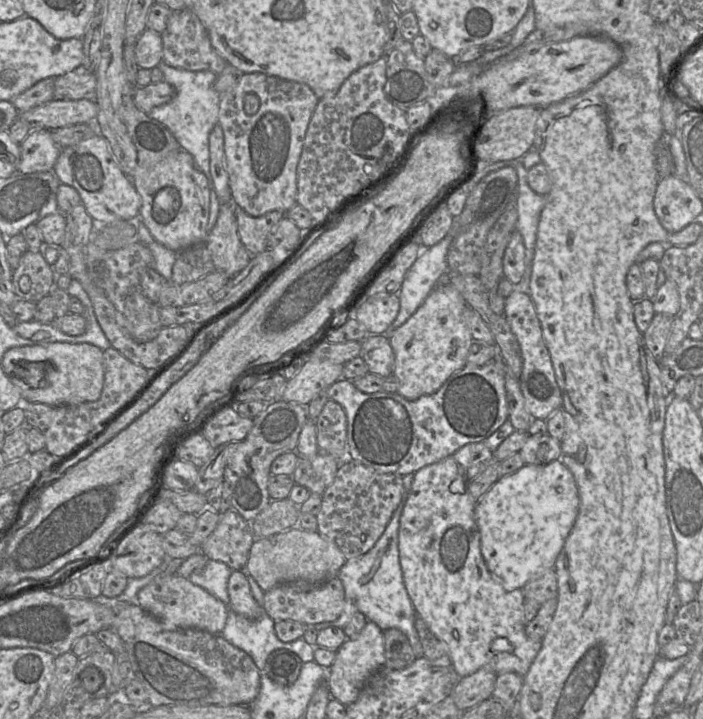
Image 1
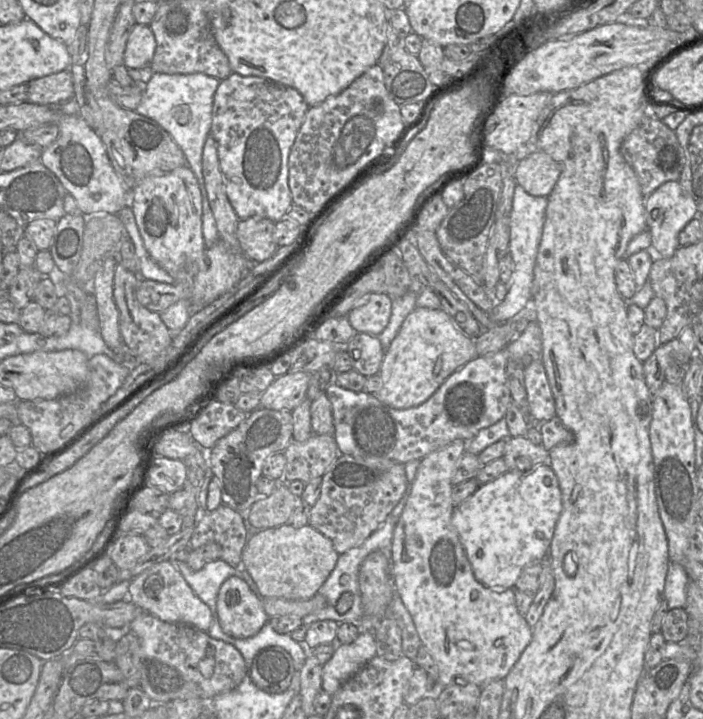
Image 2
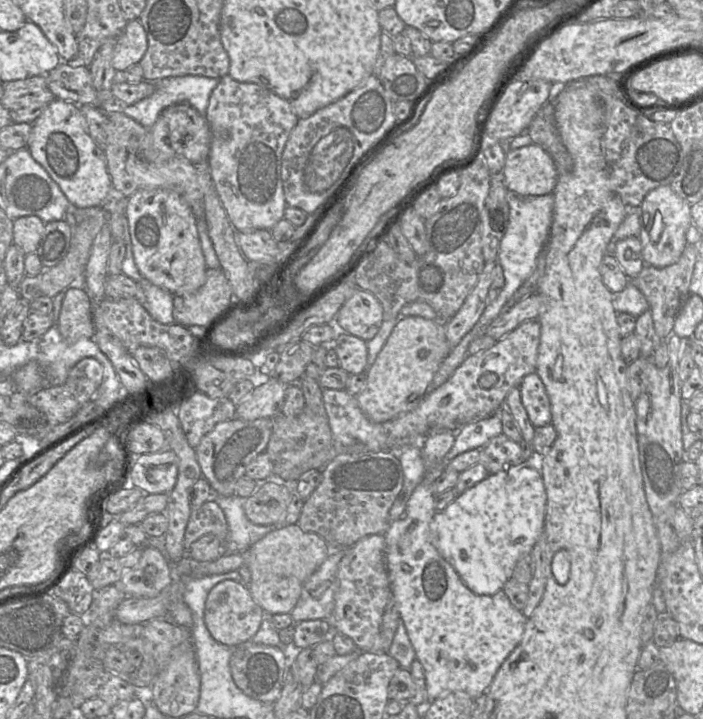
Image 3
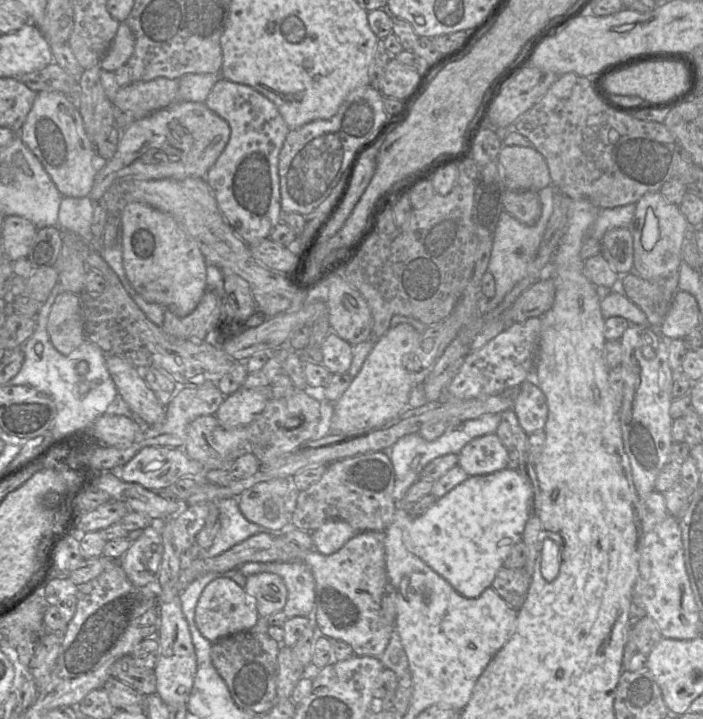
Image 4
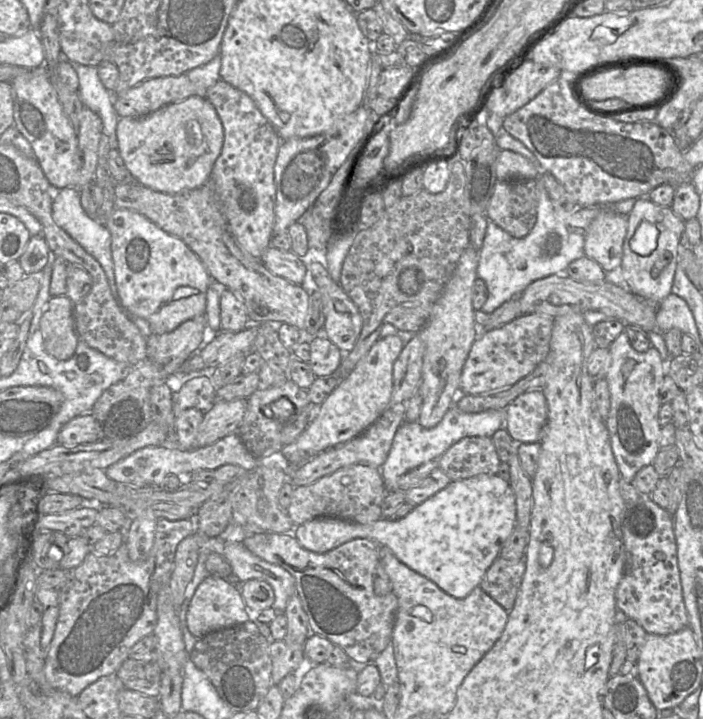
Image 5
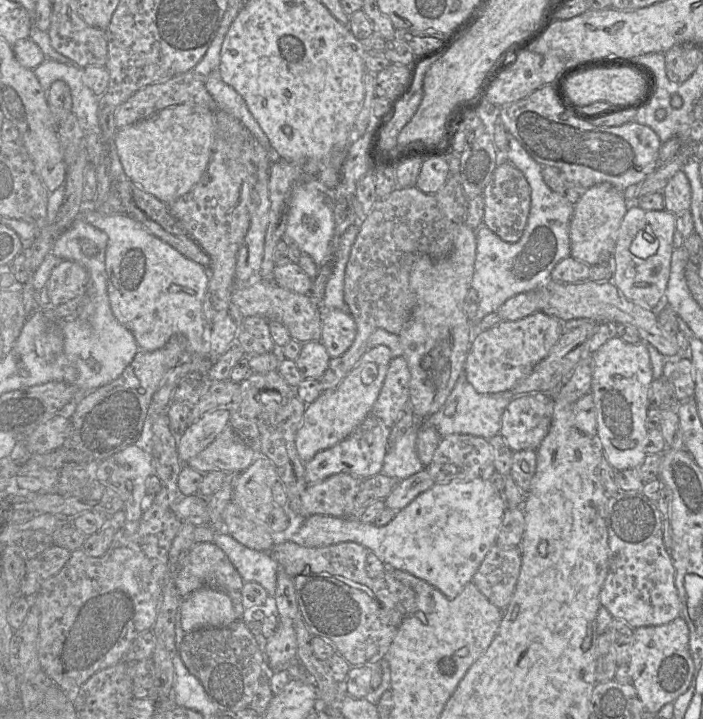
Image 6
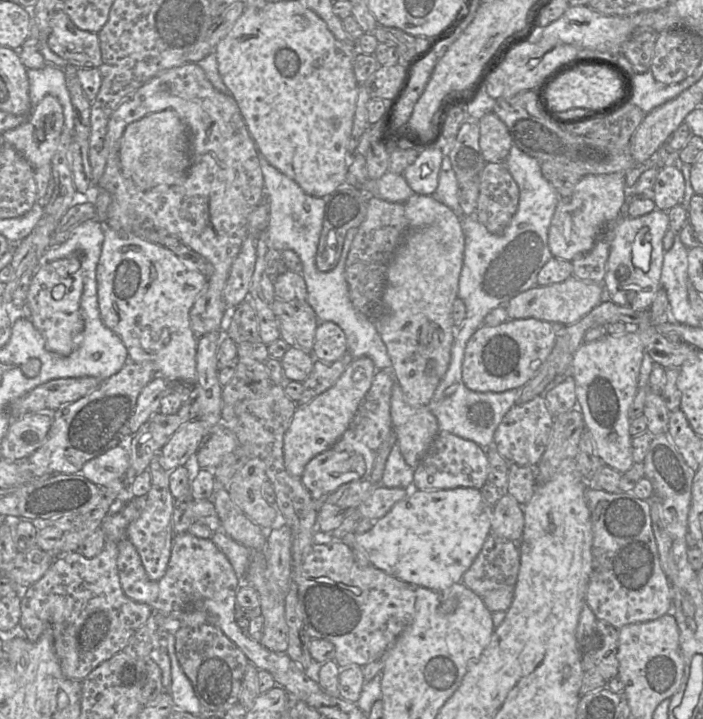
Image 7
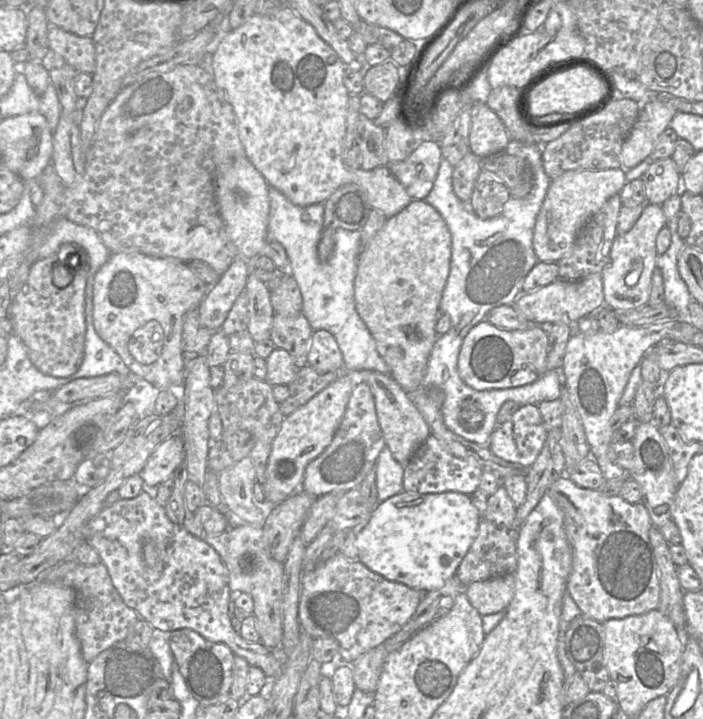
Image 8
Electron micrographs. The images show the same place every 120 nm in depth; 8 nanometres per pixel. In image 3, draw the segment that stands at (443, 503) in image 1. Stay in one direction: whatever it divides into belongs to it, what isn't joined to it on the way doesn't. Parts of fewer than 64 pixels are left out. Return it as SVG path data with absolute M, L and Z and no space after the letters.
M439 432L426 438L421 448L426 473L410 496L402 516L392 522L385 532L386 566L392 595L398 603L402 619L416 658L424 669L429 702L451 692L462 691L473 700L490 686L505 659L520 643L527 618L516 609L501 589L492 595L477 595L470 591L453 566L445 560L430 541L431 523L435 513L433 483L447 465L444 457L454 444L452 432Z

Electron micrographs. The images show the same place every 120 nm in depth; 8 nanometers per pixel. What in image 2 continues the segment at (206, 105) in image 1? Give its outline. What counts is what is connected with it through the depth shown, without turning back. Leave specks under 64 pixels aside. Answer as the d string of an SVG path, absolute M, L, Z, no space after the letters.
M155 73L146 83L142 99L135 111L156 121L172 137L183 152L186 164L195 175L202 195L202 233L205 248L219 241L216 221L209 205L202 173L202 152L212 125L212 109L215 92L221 80L203 73L165 74Z

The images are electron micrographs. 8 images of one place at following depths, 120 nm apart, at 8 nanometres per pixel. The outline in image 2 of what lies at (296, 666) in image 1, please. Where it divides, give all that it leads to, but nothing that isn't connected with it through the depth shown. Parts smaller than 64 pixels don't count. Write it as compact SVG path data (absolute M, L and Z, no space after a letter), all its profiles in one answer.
M268 647L259 651L247 671L252 682L269 694L286 691L291 684L293 673L293 659L281 647Z

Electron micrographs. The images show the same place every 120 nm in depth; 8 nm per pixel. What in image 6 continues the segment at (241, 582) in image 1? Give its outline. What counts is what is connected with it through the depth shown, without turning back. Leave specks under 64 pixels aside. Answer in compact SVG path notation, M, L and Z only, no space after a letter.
M202 587L183 598L179 605L181 627L187 632L226 626L237 620L230 597L221 590Z

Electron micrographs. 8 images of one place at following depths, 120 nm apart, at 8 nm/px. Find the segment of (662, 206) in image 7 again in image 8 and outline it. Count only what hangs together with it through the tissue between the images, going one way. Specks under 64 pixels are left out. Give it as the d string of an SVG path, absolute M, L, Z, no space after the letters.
M671 158L653 161L642 175L646 203L662 205L678 193L680 174Z

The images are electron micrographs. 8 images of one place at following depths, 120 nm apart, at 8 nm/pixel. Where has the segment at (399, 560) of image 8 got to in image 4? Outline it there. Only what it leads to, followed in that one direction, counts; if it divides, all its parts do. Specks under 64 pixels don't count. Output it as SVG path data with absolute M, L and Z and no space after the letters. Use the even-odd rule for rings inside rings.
M503 469L492 474L471 476L457 485L422 515L411 520L405 547L419 557L465 598L477 598L491 587L497 571L512 547L522 541L523 531L533 510L534 489L518 471ZM328 520L311 533L314 550L322 555L331 555L355 536L357 532L342 520Z

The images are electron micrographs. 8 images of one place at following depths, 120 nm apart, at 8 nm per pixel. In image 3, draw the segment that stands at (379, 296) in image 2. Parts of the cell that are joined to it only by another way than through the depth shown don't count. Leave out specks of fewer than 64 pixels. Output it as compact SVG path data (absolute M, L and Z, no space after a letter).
M356 290L340 308L334 324L340 332L346 332L361 338L365 342L373 339L383 323L383 307L379 300L370 292Z

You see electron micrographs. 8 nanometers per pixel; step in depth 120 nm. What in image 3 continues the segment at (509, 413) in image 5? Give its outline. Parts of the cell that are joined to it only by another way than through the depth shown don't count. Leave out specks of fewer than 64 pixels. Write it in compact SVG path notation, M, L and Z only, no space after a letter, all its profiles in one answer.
M536 372L526 375L520 385L520 395L531 424L542 427L551 424L551 404L545 386Z

